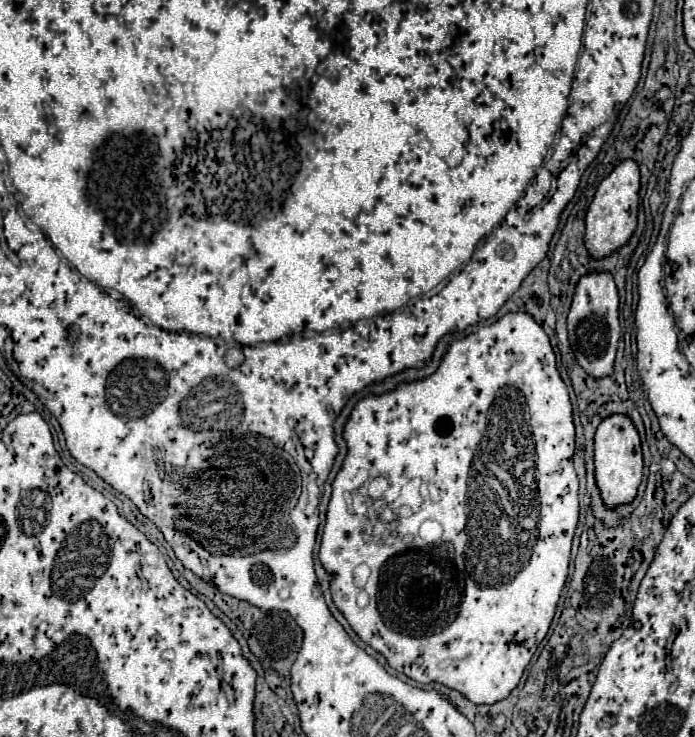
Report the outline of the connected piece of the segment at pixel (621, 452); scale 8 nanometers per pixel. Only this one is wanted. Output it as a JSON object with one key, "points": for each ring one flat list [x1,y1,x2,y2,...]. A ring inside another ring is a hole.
{"points":[[612,415,608,417,608,421,602,421,598,425,594,437,594,465,596,465,596,485,608,509,634,501,638,485,642,481,642,447,638,431,632,425,632,421,628,421,628,417]]}

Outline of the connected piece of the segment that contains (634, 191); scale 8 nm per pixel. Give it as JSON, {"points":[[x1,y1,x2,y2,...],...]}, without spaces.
{"points":[[626,159,616,165,616,169,600,183,588,213,586,213,586,235,584,243,588,253,594,259,604,259,618,251,622,245,628,243,636,229,636,215,638,215,638,189,640,189,640,171,638,163,632,159]]}

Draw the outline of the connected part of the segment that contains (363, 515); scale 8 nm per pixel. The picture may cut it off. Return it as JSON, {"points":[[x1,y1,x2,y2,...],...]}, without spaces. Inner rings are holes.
{"points":[[528,313,504,315,496,323,478,329,476,333,468,335,466,339,450,343,446,357,442,359,438,371,432,377,414,381,414,383,402,383,396,391,382,395,382,397,376,397,376,395,364,397,354,407,354,411,344,427,344,439,348,443,348,455,346,455,346,461,332,485,332,499,328,505,326,527,324,527,322,545,320,545,320,561,326,567,326,571,332,575,330,589,332,589,332,599,334,599,336,607,344,613,346,621,350,623,350,627,358,633,358,637,362,641,366,641,370,647,374,647,378,653,382,653,396,671,408,675,410,679,414,679,418,683,442,683,446,687,460,691,464,697,468,697,476,705,480,705,480,703,492,705,496,701,502,701,520,683,520,677,534,655,528,649,516,647,514,641,524,641,528,637,536,637,536,641,540,643,550,629,562,587,566,585,570,547,572,547,572,537,574,537,574,531,578,525,578,477,572,467,572,455,574,455,572,405,570,405,568,389,556,369,556,355,550,347,548,335],[414,477,420,479,418,493,420,493,422,503,418,507,398,505,396,501,400,497,400,489],[406,537,410,537,412,541,404,543],[424,541,430,545,434,545,438,541,452,543,450,551,454,551,454,557,448,551,448,557,446,557,448,567,442,567,440,575,434,575,434,577,410,575,410,579,408,577,394,579,396,571,402,571,408,567,408,559,404,559,406,549,410,549,410,547,420,549,420,547,424,547],[360,587,364,587,366,593,358,596]]}

